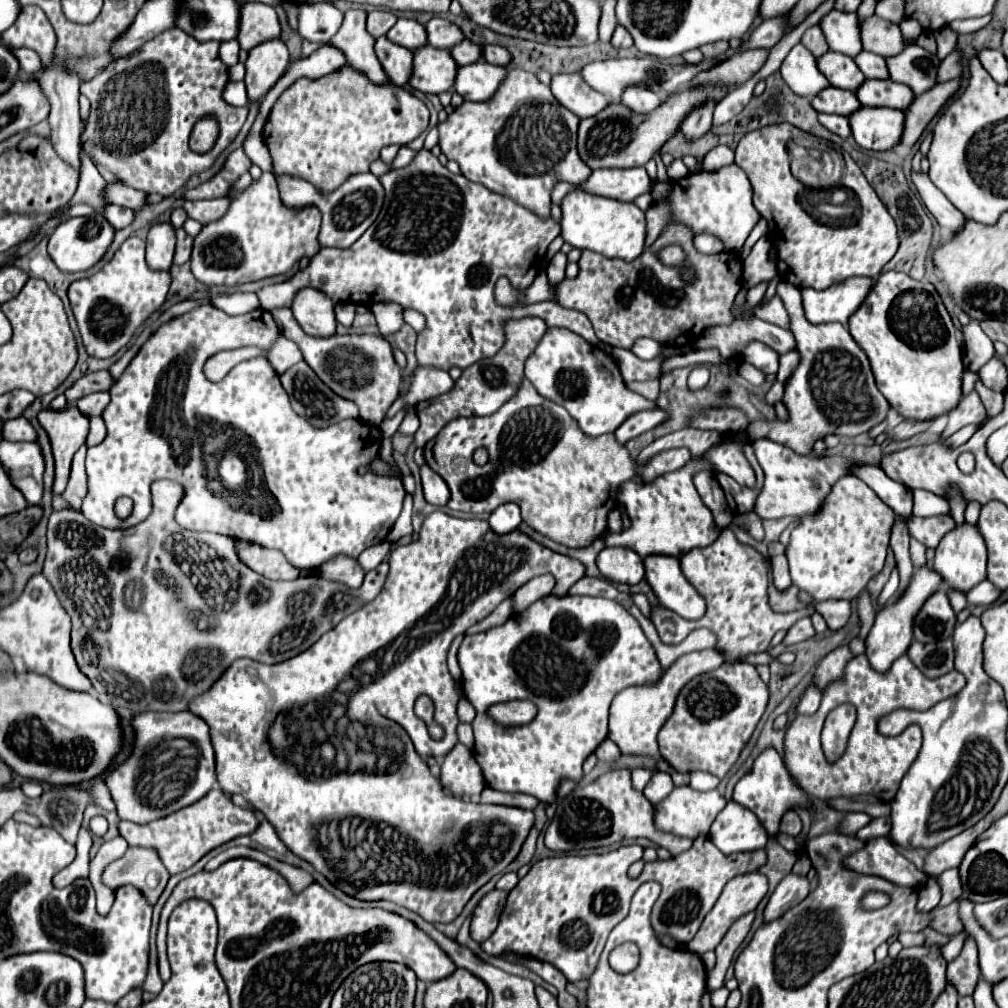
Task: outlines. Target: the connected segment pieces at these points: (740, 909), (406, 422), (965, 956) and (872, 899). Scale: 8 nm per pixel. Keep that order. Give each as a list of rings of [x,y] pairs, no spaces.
[[[747,873],[747,875],[739,875],[739,877],[731,879],[731,883],[727,883],[719,901],[711,909],[711,913],[705,917],[699,933],[693,937],[693,941],[687,943],[687,949],[695,951],[697,955],[703,955],[705,951],[713,951],[717,947],[717,943],[723,939],[723,935],[727,933],[727,927],[731,927],[731,923],[739,915],[745,915],[747,911],[755,911],[755,907],[761,903],[761,899],[765,895],[767,895],[767,877],[763,873]]]
[[[407,411],[405,419],[403,419],[401,427],[399,427],[399,433],[413,435],[417,429],[419,429],[419,417],[417,417],[417,413],[415,411]]]
[[[969,937],[969,941],[963,945],[961,955],[947,965],[947,981],[957,987],[957,995],[971,995],[975,989],[977,979],[981,977],[979,961],[977,961],[977,945],[975,939]]]
[[[869,893],[869,895],[863,899],[863,905],[865,905],[865,907],[871,907],[871,909],[883,907],[883,905],[887,905],[887,903],[889,903],[889,897],[887,897],[885,893]]]

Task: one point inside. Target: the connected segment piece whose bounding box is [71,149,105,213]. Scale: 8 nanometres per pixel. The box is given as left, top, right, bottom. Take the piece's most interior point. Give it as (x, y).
(90, 184)

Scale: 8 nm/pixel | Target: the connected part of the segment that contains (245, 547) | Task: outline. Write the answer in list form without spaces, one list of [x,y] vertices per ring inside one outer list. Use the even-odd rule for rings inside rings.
[[[235,539],[235,551],[247,567],[257,571],[259,575],[265,575],[267,579],[293,581],[293,579],[301,577],[303,573],[311,575],[311,571],[303,571],[303,569],[293,567],[281,551],[261,547],[261,545],[249,543],[245,539]]]

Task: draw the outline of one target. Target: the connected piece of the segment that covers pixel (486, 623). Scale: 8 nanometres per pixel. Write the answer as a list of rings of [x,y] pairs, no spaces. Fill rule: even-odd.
[[[507,597],[507,599],[503,599],[483,621],[471,625],[471,627],[467,629],[467,633],[473,635],[473,633],[487,631],[487,629],[491,629],[491,627],[497,627],[497,625],[501,625],[505,619],[509,619],[511,615],[513,615],[513,599]]]

